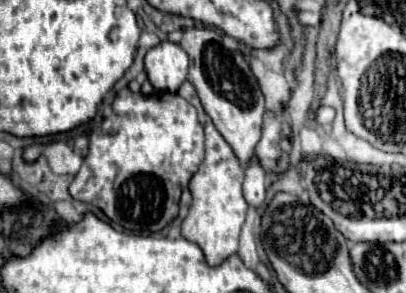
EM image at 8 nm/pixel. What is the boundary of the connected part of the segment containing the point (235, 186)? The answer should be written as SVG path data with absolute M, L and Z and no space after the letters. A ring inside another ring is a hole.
M185 81L179 91L177 91L183 99L187 99L199 113L199 121L205 127L205 159L199 167L199 171L193 175L191 183L189 183L189 191L193 195L193 203L189 207L189 215L185 217L185 221L181 223L181 233L187 241L193 241L201 247L205 261L209 263L209 267L217 267L221 265L229 255L237 253L237 245L239 245L239 233L241 227L245 223L245 213L247 213L247 203L243 199L241 193L241 183L243 183L243 167L239 163L239 159L235 157L233 149L229 147L229 143L223 139L223 135L215 129L213 121L209 119L209 115L203 111L201 101L195 93L195 87Z

